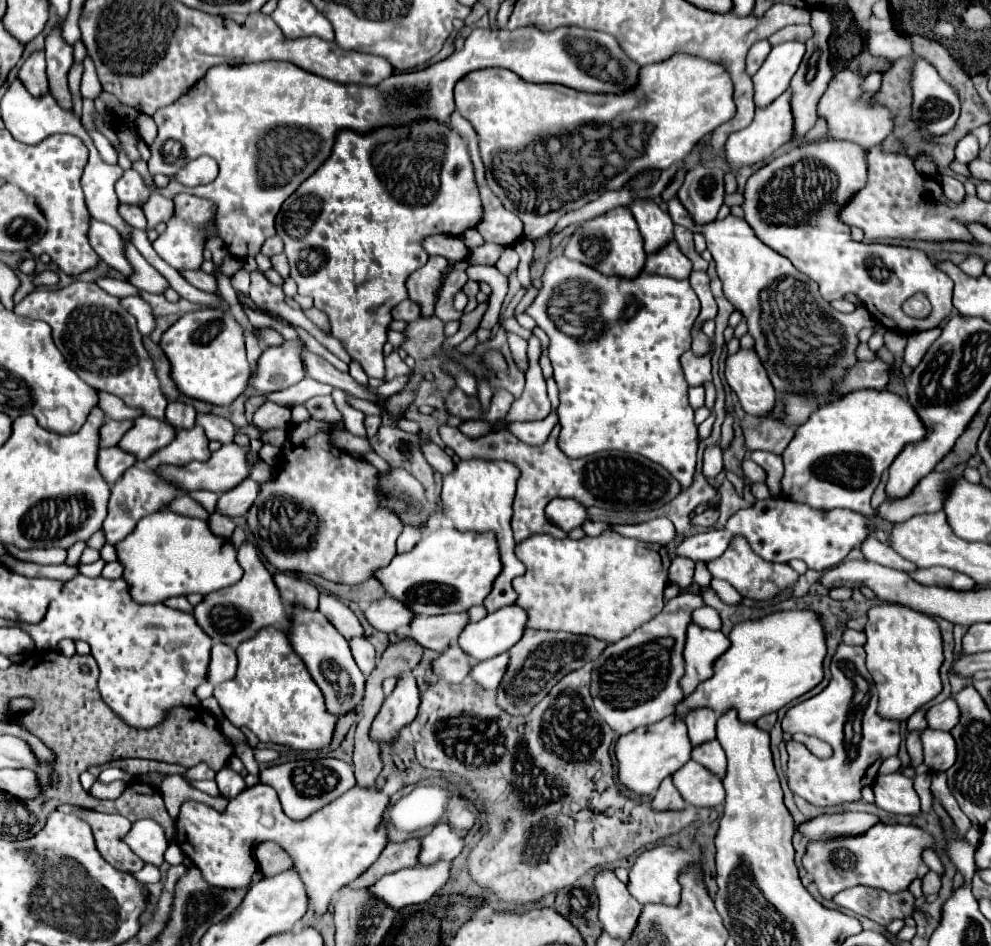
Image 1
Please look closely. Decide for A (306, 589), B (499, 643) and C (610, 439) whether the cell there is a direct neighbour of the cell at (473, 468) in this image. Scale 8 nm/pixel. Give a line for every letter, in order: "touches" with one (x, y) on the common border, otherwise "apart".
A: apart
B: touches (500, 608)
C: apart

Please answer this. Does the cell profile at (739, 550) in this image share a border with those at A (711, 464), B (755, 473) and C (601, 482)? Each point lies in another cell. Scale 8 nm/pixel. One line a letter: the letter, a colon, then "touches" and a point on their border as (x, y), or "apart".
A: apart
B: apart
C: apart

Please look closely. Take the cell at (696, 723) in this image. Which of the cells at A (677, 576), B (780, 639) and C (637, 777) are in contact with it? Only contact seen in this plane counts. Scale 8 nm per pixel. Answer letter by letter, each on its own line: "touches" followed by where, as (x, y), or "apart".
A: apart
B: touches (702, 708)
C: touches (687, 734)

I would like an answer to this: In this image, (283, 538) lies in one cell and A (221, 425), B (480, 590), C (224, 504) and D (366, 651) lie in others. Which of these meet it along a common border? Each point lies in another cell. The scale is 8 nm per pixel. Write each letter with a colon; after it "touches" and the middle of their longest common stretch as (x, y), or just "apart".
A: apart
B: touches (384, 565)
C: touches (254, 500)
D: apart

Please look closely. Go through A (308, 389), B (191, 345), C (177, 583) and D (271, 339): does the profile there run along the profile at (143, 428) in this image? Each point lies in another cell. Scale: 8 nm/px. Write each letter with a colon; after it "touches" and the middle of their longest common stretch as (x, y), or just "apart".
A: apart
B: apart
C: apart
D: apart

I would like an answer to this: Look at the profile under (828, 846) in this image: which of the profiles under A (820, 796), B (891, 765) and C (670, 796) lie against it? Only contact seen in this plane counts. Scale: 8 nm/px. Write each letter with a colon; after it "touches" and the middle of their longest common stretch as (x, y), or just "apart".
A: apart
B: apart
C: apart

